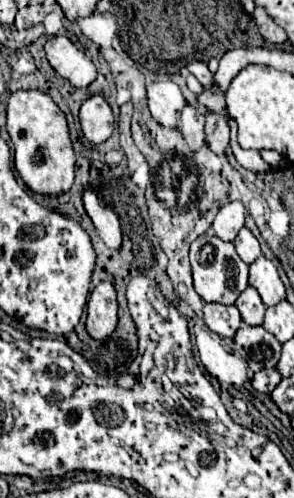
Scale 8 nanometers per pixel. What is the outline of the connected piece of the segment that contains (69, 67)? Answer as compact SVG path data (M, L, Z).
M66 35L50 37L44 45L44 51L54 71L68 79L76 89L88 87L98 75L94 63Z

